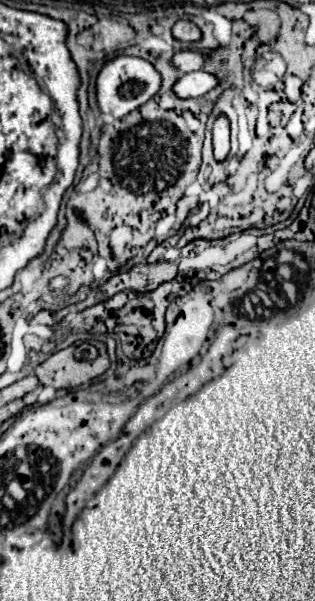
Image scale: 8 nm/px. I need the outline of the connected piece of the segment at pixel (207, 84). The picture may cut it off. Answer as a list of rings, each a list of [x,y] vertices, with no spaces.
[[[192,71],[192,73],[180,75],[180,79],[174,85],[174,93],[184,99],[186,97],[202,97],[208,91],[212,91],[218,83],[220,83],[220,79],[214,73]]]

